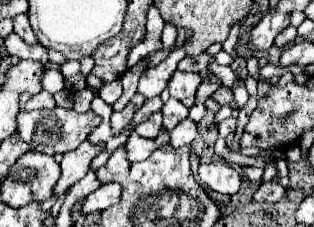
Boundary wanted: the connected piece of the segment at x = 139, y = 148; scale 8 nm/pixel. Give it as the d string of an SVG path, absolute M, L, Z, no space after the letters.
M161 130L157 138L141 138L139 134L131 134L129 142L125 144L127 146L127 156L129 160L145 160L153 150L157 150L163 142L169 142L169 132L167 130Z

